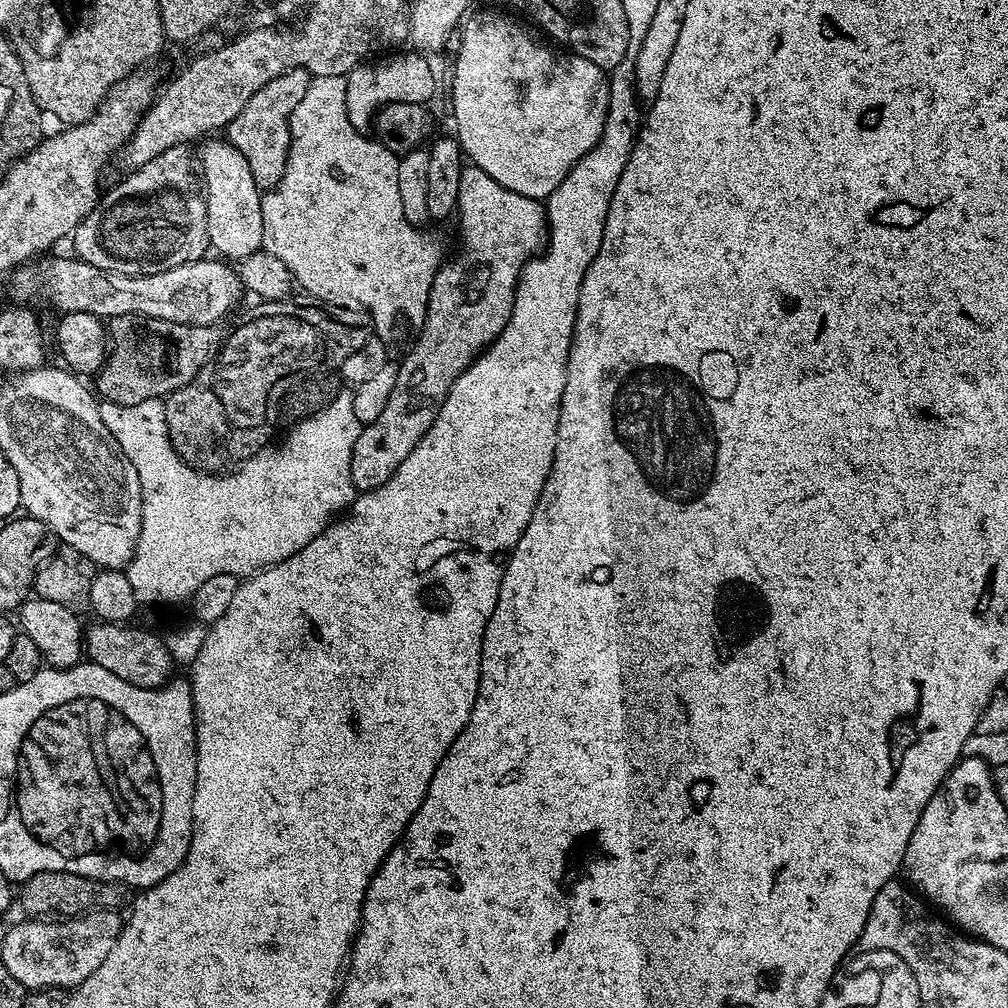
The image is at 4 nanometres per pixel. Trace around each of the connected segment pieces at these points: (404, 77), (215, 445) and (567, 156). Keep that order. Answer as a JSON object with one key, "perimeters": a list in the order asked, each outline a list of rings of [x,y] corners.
{"perimeters":[[[[407,50],[401,56],[388,54],[385,60],[372,58],[351,68],[346,77],[346,114],[350,126],[359,130],[366,129],[376,119],[376,113],[394,102],[414,102],[427,105],[432,95],[437,95],[436,79],[431,63],[423,55]]],[[[195,383],[187,384],[178,389],[177,392],[171,392],[164,400],[166,428],[169,431],[169,440],[172,448],[184,460],[190,468],[197,468],[199,472],[209,473],[229,473],[233,469],[239,468],[247,459],[257,452],[257,445],[244,445],[239,440],[237,429],[228,423],[222,410],[222,402],[214,394],[208,396],[199,396],[196,393],[197,385]]],[[[480,12],[477,16],[469,15],[463,21],[460,36],[460,49],[454,55],[454,67],[452,69],[452,90],[450,99],[452,99],[452,116],[456,119],[455,139],[459,140],[463,155],[468,156],[475,167],[486,170],[486,174],[490,174],[490,178],[494,178],[494,182],[498,182],[498,186],[506,186],[506,190],[514,190],[514,194],[522,194],[526,198],[534,198],[535,200],[547,201],[548,195],[554,190],[558,190],[558,186],[566,178],[566,174],[570,174],[570,170],[574,170],[574,166],[579,160],[585,156],[589,150],[596,145],[598,138],[604,129],[606,122],[606,110],[610,106],[610,80],[606,75],[605,69],[594,66],[594,62],[590,62],[586,58],[575,55],[567,50],[557,50],[551,43],[543,44],[539,40],[539,35],[531,36],[526,29],[520,24],[515,24],[508,16],[499,16],[496,12]]]]}

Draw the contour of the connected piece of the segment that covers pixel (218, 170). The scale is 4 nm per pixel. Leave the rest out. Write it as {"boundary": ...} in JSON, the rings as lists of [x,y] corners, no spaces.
{"boundary":[[[208,138],[200,146],[198,168],[201,173],[204,171],[204,205],[211,251],[232,262],[242,261],[247,256],[261,251],[264,243],[260,205],[262,190],[254,182],[250,162],[246,162],[246,158],[242,158],[242,154],[238,154],[238,150],[234,150],[234,146],[229,144],[227,139]]]}

